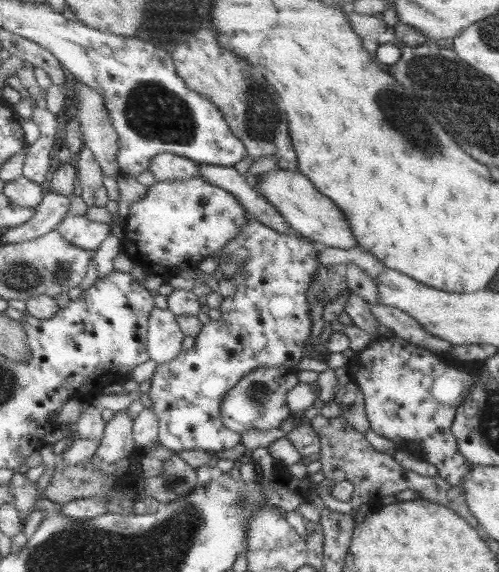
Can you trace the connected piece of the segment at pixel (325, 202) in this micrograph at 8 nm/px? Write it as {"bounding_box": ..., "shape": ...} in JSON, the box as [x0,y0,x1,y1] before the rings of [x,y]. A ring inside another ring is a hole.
{"bounding_box":[255,168,360,249],"shape":[[[280,168],[264,174],[258,174],[260,182],[255,183],[256,188],[276,209],[286,217],[287,221],[299,233],[312,238],[322,246],[352,249],[360,245],[356,233],[352,229],[351,220],[348,219],[343,208],[334,199],[324,195],[315,183],[300,170]]]}

